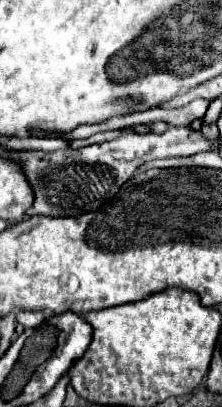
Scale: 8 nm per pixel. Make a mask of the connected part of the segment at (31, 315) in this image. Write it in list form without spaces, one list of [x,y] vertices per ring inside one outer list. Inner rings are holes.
[[[21,312],[21,314],[17,314],[17,322],[21,322],[25,328],[39,326],[43,320],[45,320],[43,312]]]

